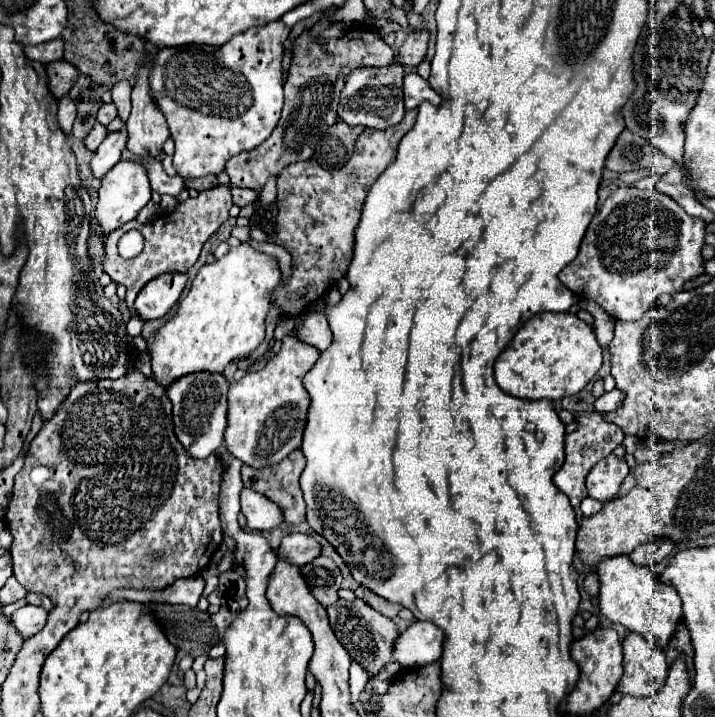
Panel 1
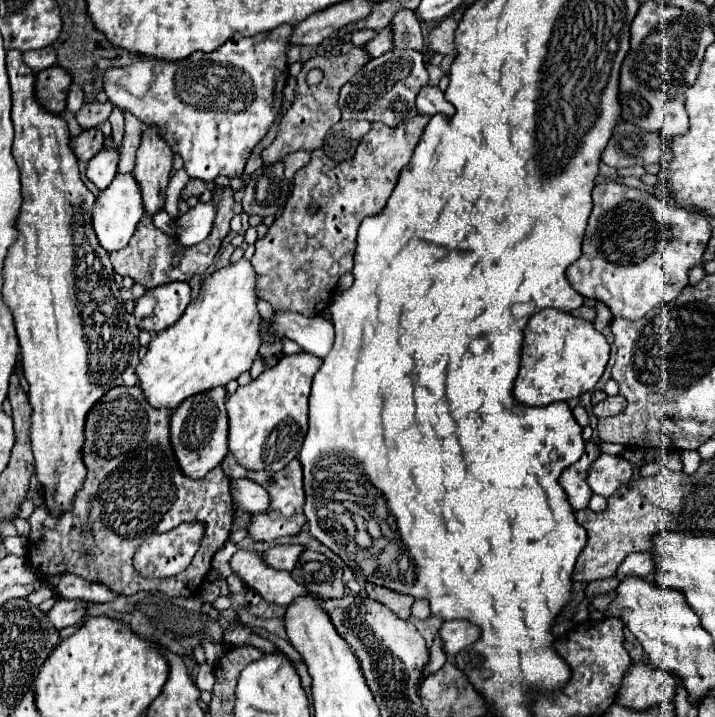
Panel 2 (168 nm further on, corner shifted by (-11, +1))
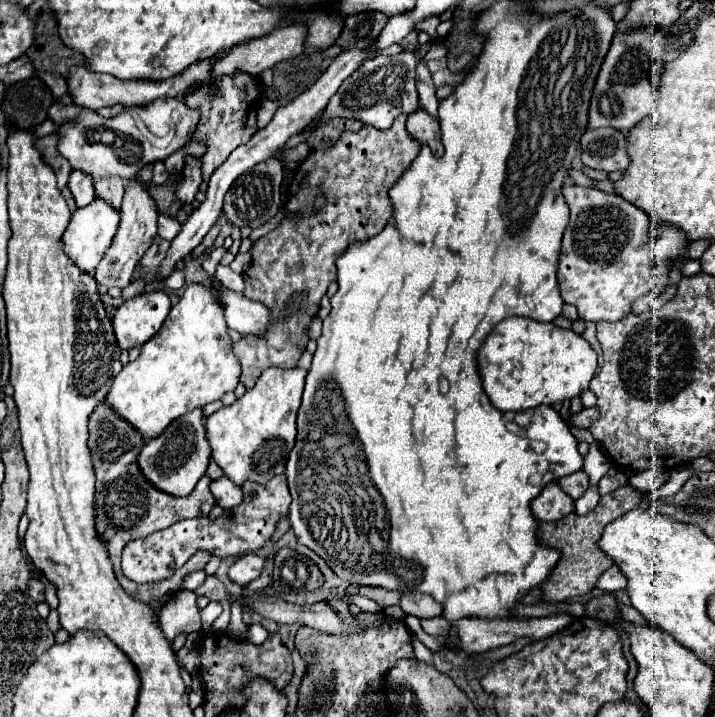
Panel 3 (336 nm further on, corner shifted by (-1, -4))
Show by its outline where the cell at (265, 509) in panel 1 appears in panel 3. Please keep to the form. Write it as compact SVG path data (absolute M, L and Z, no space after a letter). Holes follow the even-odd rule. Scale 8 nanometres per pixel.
M220 476L218 480L212 480L210 482L210 492L212 492L216 504L222 506L222 508L234 508L234 506L238 506L242 502L240 486L236 486L226 476Z

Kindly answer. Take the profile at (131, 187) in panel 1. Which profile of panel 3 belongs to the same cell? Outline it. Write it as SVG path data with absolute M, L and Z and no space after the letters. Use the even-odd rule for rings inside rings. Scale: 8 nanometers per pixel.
M94 198L90 206L78 208L72 214L70 224L62 236L62 244L66 256L70 256L70 260L74 262L74 266L78 266L80 272L92 272L98 266L98 260L102 260L102 252L110 248L110 240L114 238L118 220L120 220L120 212L116 212L110 204L106 204L100 198Z

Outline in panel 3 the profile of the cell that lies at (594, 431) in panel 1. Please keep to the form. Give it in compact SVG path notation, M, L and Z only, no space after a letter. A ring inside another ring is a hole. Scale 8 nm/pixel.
M550 482L540 496L530 502L530 508L538 522L552 522L570 514L574 510L574 500L566 496L556 482Z

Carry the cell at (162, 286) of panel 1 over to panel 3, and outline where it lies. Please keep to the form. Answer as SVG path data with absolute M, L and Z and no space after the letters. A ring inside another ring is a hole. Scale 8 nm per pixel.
M144 292L118 306L112 326L116 342L122 350L142 346L162 326L172 304L166 292Z

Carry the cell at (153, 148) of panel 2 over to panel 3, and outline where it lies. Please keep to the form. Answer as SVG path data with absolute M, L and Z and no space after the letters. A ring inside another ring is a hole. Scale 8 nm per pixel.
M132 178L126 184L126 192L124 192L124 202L120 208L120 224L118 224L118 232L110 244L110 248L106 250L106 254L102 256L98 268L92 272L94 280L106 288L118 287L120 289L126 288L132 282L136 264L140 262L140 258L144 256L144 252L150 248L152 240L158 234L156 228L156 218L158 218L158 210L154 200L150 198L146 186L142 182L138 182L136 178Z

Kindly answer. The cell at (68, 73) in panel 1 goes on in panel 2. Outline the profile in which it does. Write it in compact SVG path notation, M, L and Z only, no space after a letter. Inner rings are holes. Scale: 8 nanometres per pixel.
M58 65L48 67L40 71L36 77L36 99L44 109L58 115L66 109L66 95L70 85L72 85L72 75L66 69Z

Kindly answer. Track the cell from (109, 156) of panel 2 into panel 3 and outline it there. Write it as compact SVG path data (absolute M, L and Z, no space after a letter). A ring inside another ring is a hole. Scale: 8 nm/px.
M72 172L70 174L70 182L68 182L68 188L74 196L74 202L78 208L82 206L88 206L96 194L94 194L94 184L92 184L92 178L86 176L86 172Z

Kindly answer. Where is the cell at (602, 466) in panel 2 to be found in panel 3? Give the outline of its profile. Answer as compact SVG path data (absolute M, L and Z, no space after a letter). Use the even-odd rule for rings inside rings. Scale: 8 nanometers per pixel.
M576 472L574 476L566 476L558 480L558 486L570 496L570 498L578 498L582 496L582 492L586 492L588 488L588 474L586 472Z

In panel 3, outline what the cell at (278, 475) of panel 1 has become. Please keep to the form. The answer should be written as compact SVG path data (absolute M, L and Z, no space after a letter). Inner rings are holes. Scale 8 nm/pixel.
M274 476L268 484L260 486L254 482L242 484L244 498L242 504L234 510L226 510L220 518L210 520L210 518L192 518L192 520L182 520L178 524L172 524L166 530L154 532L146 538L132 540L122 554L122 572L126 578L132 582L156 582L156 580L166 580L178 570L186 560L196 554L198 550L210 552L212 556L218 558L228 558L228 556L244 556L250 552L256 552L258 548L264 546L264 542L270 540L270 536L276 530L276 522L288 514L290 506L290 492L286 484L286 476Z

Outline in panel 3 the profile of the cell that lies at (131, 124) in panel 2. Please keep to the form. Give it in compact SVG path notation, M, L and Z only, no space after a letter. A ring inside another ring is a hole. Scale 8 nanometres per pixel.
M104 178L104 180L96 180L94 182L94 190L96 196L102 198L104 202L112 204L116 210L122 204L122 194L124 194L124 182L122 178Z

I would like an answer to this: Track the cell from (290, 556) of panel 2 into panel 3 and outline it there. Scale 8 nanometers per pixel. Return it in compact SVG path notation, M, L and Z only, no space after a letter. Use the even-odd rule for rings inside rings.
M246 554L242 558L238 558L230 568L228 568L228 578L240 586L246 586L248 582L252 582L256 576L260 576L264 566L264 558L256 556L256 554Z

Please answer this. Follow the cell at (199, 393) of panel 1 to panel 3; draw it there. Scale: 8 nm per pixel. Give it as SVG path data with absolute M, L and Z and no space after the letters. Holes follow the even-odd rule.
M198 408L196 412L188 412L186 416L170 424L170 428L166 428L162 436L144 442L144 448L138 454L138 468L142 470L144 478L154 488L170 496L188 496L198 484L198 480L206 474L208 462L210 462L210 446L206 440L202 410Z

